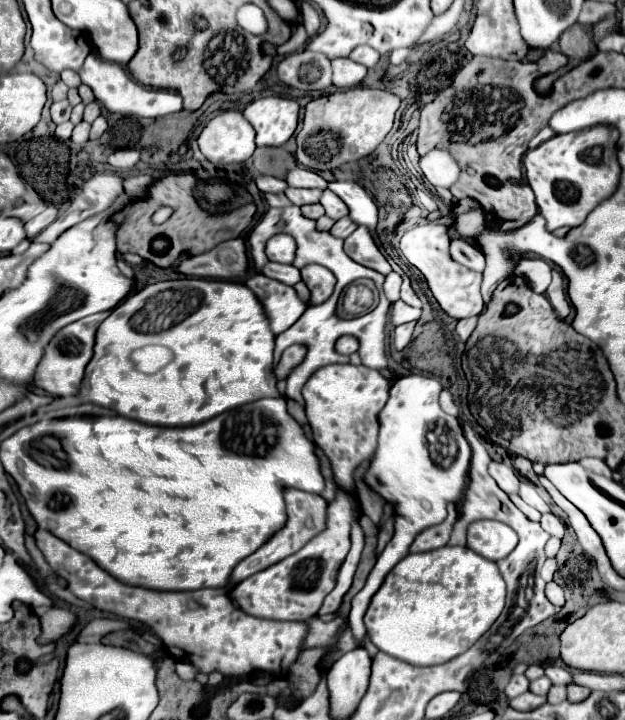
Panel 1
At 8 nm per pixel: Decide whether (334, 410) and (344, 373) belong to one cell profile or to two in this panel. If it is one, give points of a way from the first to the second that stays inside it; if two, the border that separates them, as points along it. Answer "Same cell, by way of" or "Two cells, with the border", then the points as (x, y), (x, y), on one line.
Same cell, by way of (341, 391)

